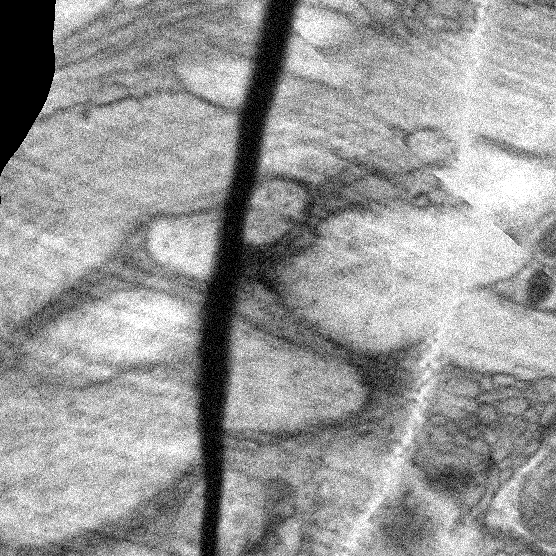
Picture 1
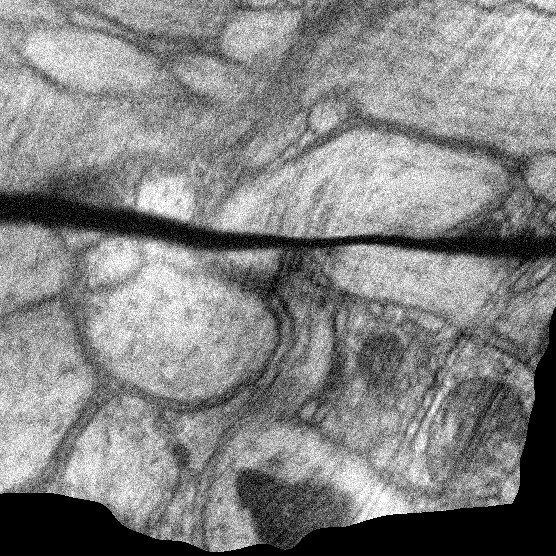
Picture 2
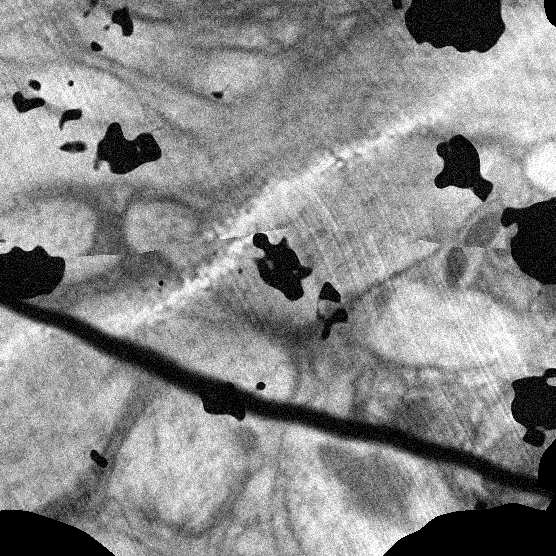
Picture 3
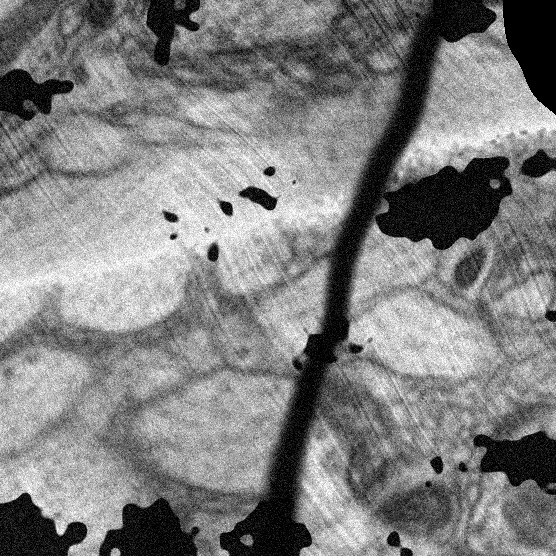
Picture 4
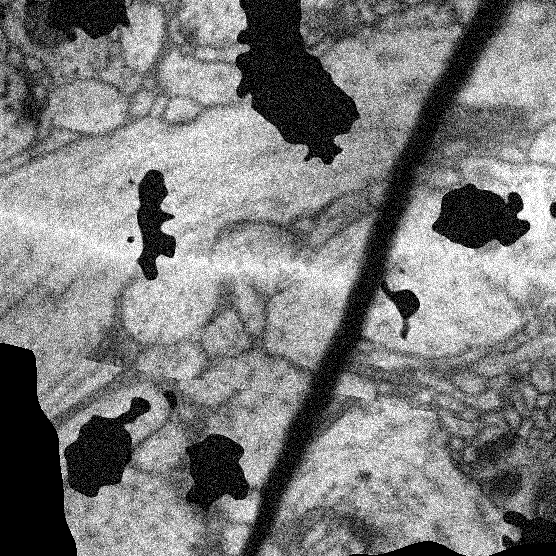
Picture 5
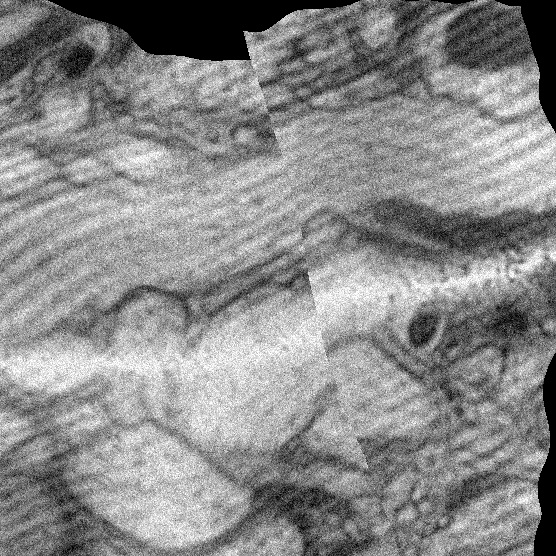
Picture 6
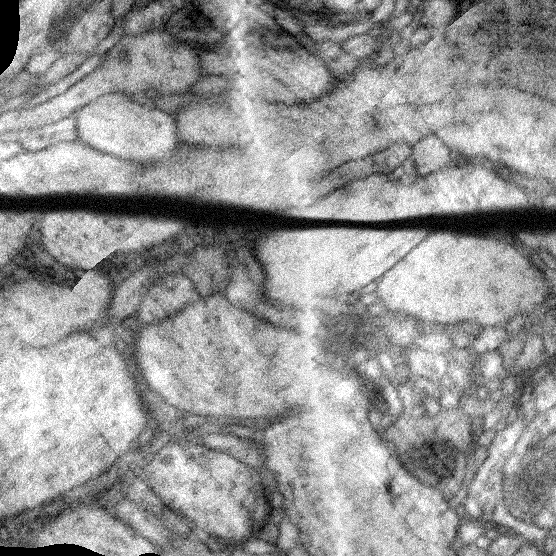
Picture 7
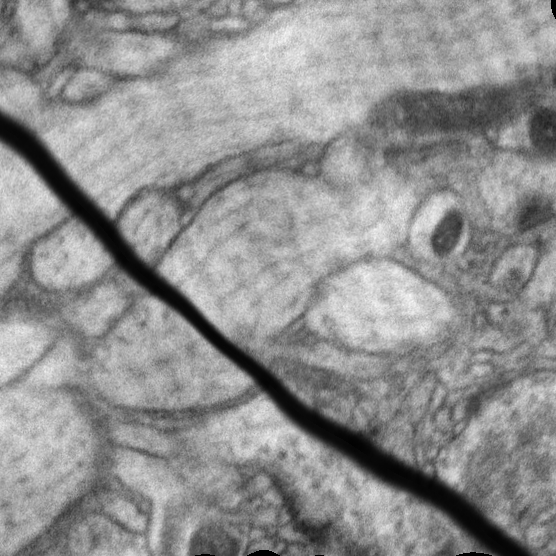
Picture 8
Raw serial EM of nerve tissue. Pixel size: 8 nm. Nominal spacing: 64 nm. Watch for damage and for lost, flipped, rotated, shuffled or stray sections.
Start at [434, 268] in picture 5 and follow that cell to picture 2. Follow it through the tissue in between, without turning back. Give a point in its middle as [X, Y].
[367, 270]

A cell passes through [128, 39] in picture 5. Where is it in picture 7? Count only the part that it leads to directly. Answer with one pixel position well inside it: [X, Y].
[135, 64]

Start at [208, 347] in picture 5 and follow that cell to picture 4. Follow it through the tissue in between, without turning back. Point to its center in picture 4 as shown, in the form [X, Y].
[197, 348]

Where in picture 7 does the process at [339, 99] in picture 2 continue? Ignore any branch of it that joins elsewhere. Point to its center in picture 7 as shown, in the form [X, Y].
[429, 156]

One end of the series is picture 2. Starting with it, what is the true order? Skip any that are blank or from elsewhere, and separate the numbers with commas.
2, 3, 1, 7, 4, 6, 8, 5

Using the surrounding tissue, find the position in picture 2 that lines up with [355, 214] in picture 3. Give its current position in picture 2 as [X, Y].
[305, 204]

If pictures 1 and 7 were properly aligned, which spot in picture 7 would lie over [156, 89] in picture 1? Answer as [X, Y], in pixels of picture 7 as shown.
[56, 144]

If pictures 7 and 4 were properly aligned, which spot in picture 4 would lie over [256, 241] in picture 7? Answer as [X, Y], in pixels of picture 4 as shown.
[256, 307]

